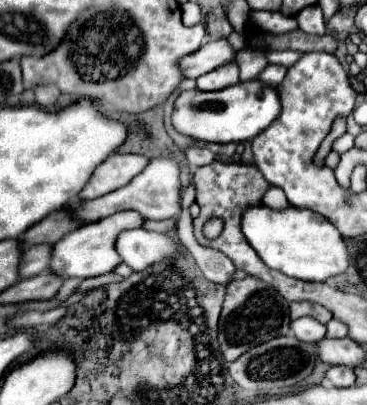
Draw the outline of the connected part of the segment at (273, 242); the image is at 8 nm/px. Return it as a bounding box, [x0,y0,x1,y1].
[241,204,347,282]

